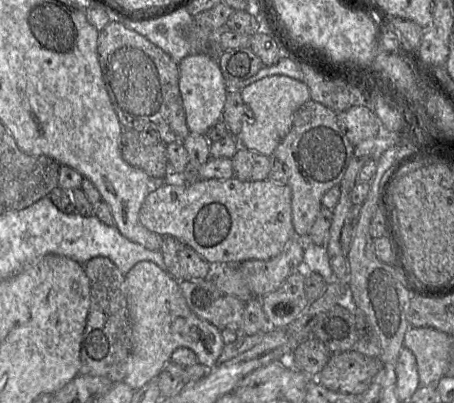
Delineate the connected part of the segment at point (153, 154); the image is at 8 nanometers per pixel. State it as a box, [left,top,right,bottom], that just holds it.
[120,129,169,179]

